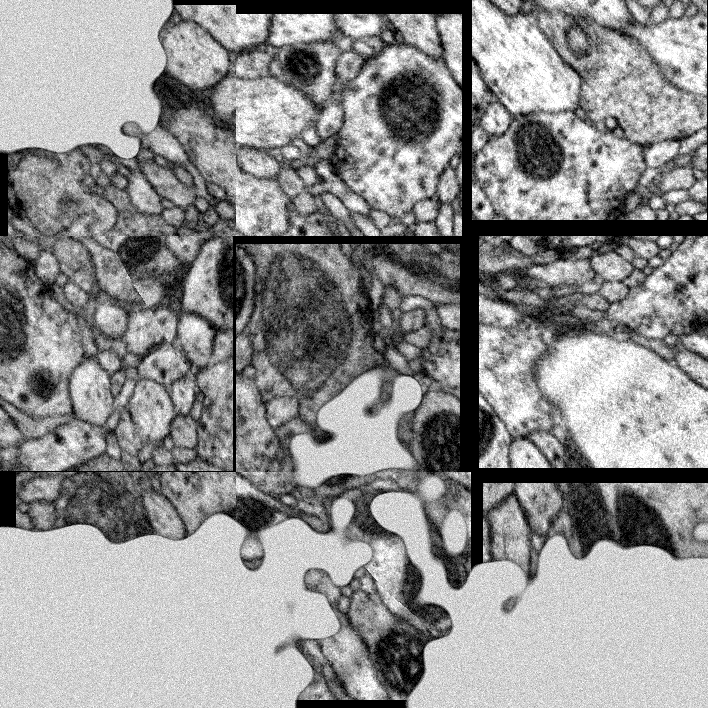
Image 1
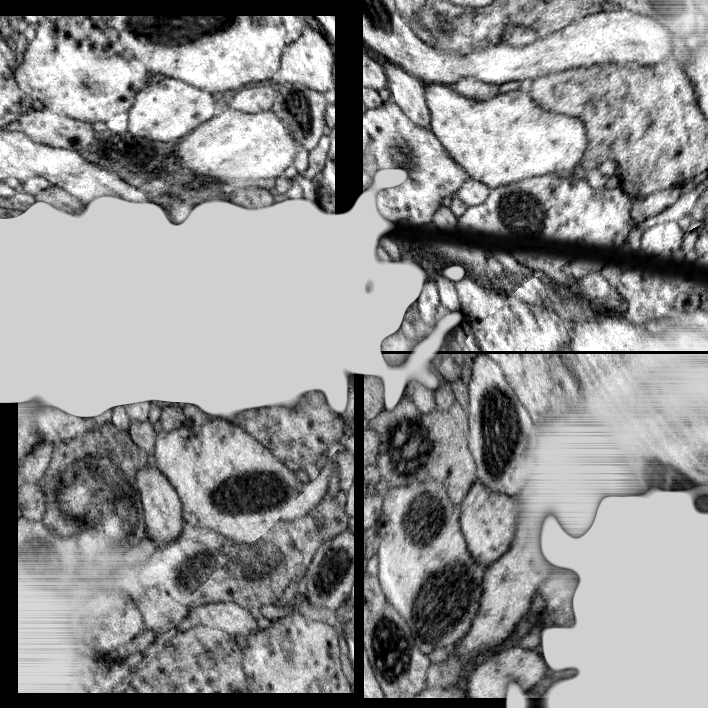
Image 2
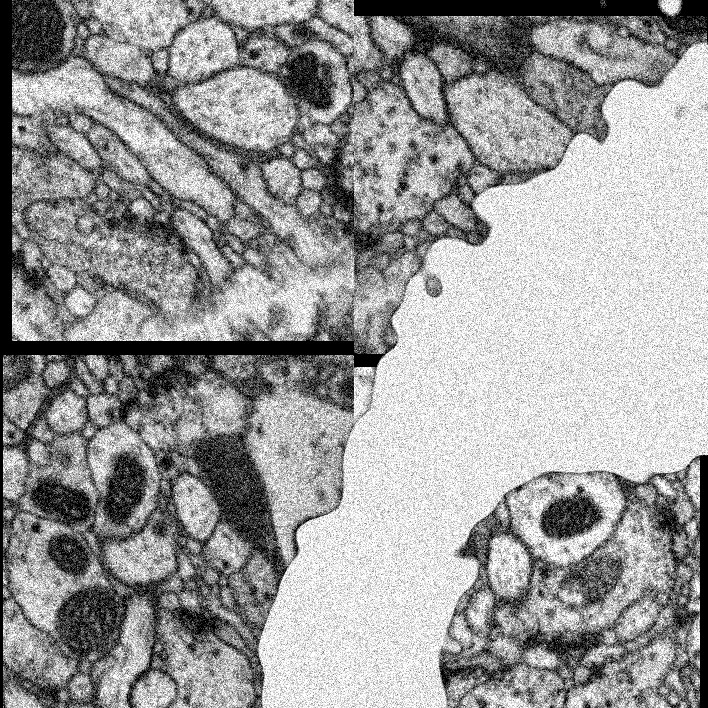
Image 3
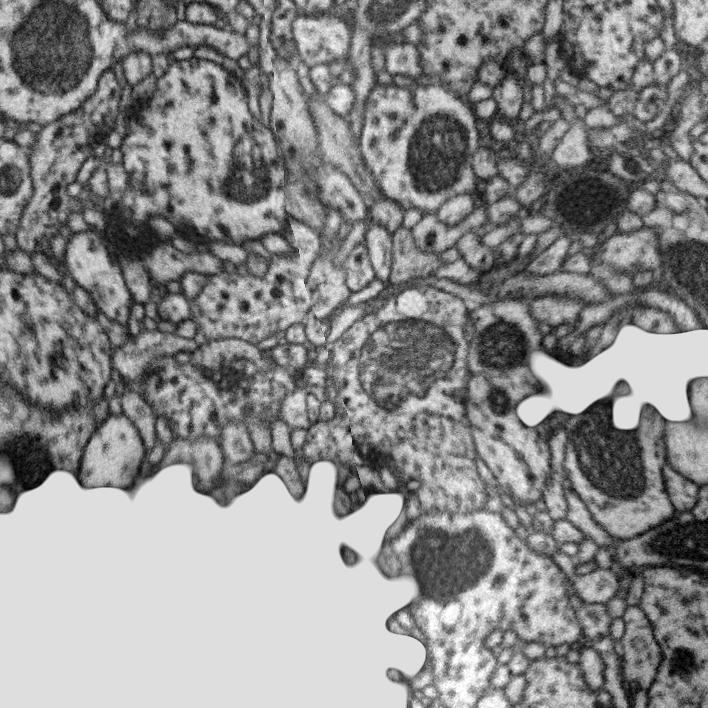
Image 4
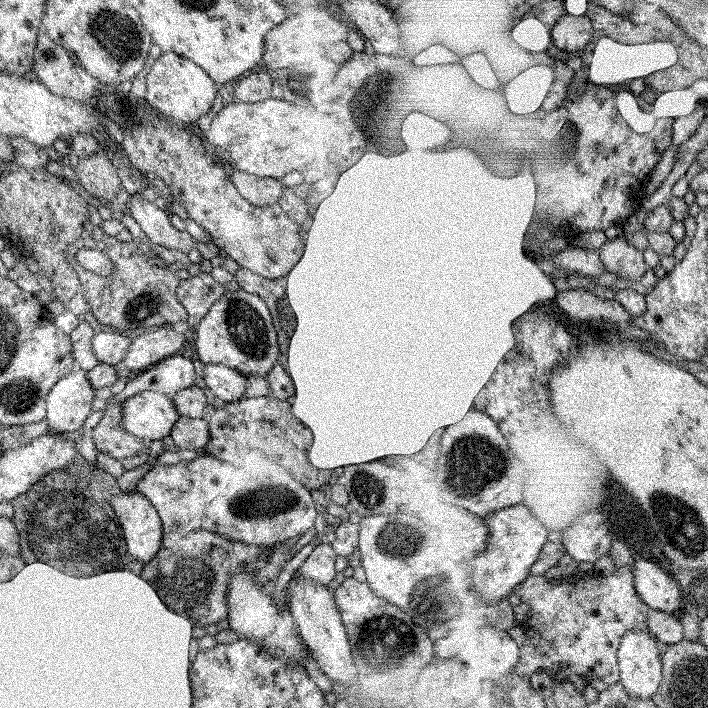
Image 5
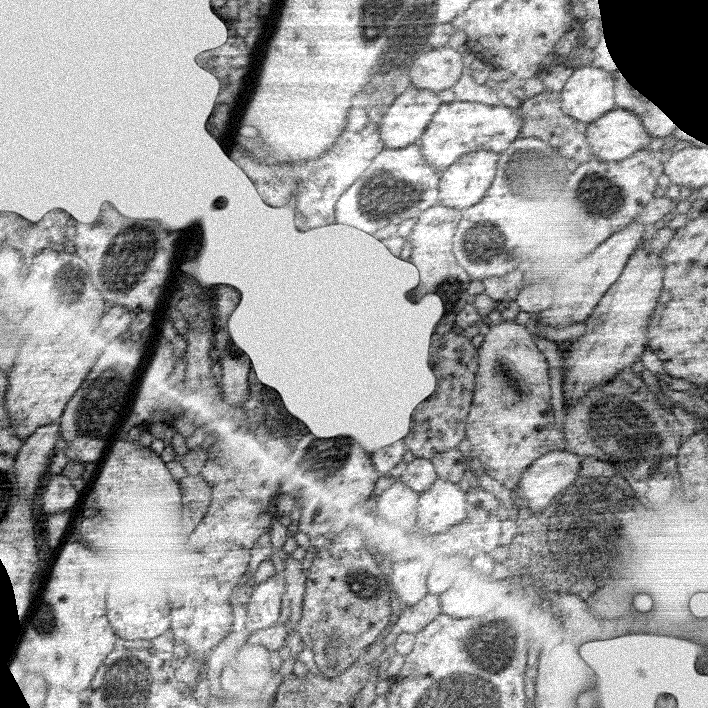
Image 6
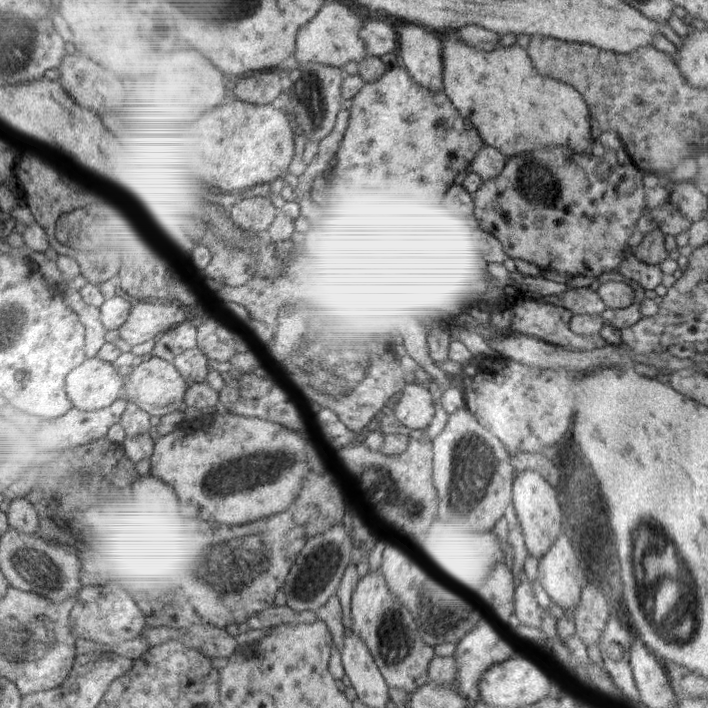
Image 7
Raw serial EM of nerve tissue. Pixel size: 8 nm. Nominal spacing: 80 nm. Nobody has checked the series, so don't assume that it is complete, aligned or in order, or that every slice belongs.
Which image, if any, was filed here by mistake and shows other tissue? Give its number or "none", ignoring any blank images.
4

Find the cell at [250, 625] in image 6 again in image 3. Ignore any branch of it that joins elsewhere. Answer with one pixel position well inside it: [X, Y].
[197, 235]

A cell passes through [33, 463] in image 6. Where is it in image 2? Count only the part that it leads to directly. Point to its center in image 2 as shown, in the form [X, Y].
[407, 92]

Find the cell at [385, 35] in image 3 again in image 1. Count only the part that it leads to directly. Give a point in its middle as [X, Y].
[358, 22]

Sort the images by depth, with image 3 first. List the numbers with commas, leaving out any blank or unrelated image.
3, 7, 2, 1, 5, 6

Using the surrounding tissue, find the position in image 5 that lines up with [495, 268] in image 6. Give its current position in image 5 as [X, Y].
[368, 536]

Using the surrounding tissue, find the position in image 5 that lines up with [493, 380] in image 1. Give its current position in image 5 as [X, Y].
[508, 413]

